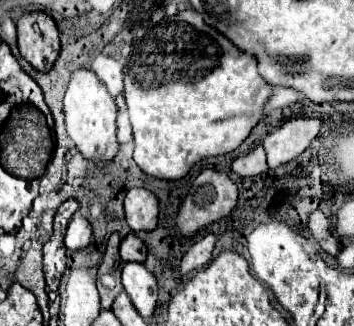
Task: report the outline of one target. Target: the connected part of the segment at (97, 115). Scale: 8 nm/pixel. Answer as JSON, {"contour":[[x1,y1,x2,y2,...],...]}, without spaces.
{"contour":[[77,69,71,75,67,93,65,93,65,127,69,137,75,141,79,153,95,163,111,161,119,149,119,143,115,139,115,117,117,117,117,105,107,93,105,85,95,77,93,71]]}

